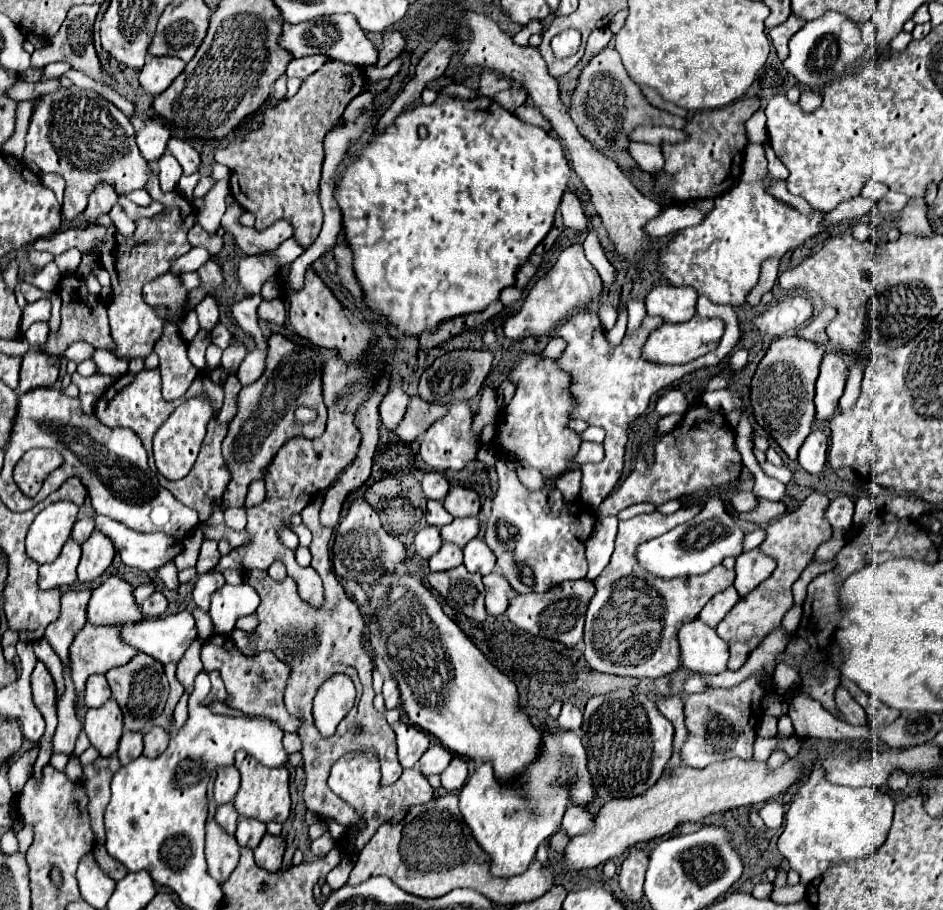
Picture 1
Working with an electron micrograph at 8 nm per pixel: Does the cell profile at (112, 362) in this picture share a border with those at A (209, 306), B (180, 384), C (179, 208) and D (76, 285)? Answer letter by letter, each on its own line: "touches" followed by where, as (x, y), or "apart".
A: apart
B: apart
C: touches (120, 357)
D: touches (105, 349)

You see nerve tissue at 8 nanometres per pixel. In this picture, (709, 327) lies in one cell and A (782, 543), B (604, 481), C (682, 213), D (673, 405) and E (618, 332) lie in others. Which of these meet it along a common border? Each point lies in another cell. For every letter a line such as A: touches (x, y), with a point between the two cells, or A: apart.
A: apart
B: touches (693, 359)
C: apart
D: apart
E: apart

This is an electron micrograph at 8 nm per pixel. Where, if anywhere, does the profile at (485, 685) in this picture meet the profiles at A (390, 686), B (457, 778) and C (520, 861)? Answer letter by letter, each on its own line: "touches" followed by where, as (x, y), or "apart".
A: touches (398, 689)
B: touches (462, 756)
C: touches (521, 773)

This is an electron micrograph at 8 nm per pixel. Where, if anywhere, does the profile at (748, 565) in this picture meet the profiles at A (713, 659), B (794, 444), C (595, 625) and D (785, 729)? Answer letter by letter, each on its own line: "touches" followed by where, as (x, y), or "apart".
A: apart
B: apart
C: touches (735, 576)
D: apart

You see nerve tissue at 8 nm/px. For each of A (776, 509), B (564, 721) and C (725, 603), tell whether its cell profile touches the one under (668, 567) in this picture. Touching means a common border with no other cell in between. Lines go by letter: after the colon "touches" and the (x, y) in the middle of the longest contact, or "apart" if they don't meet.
A: touches (733, 517)
B: apart
C: apart

